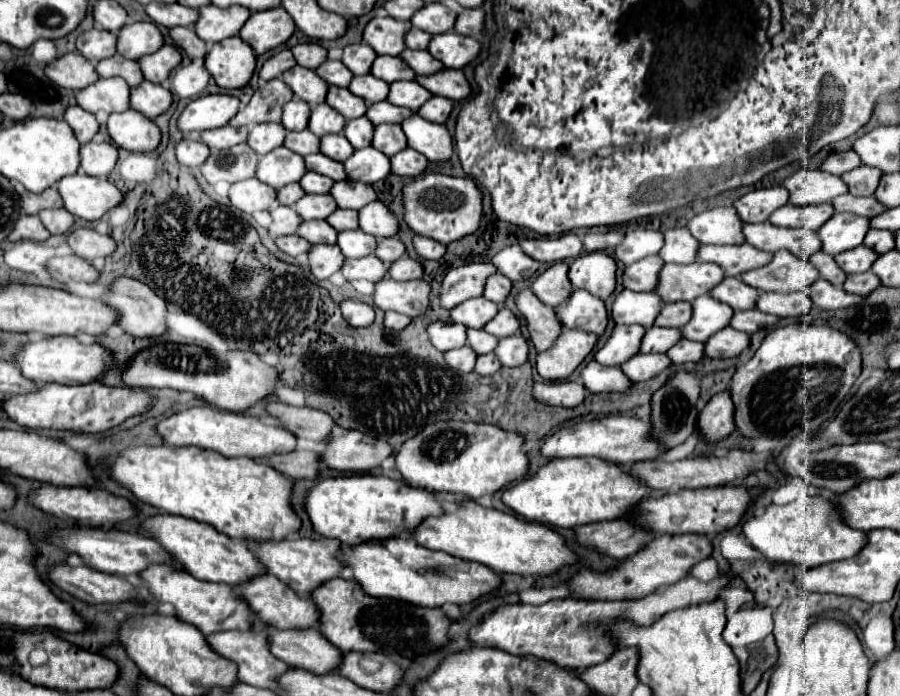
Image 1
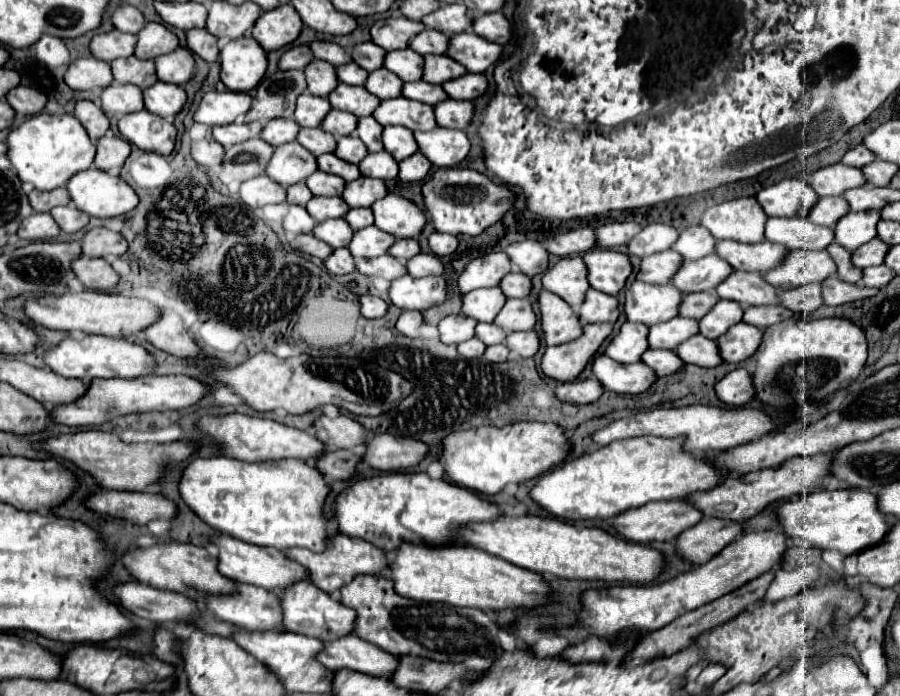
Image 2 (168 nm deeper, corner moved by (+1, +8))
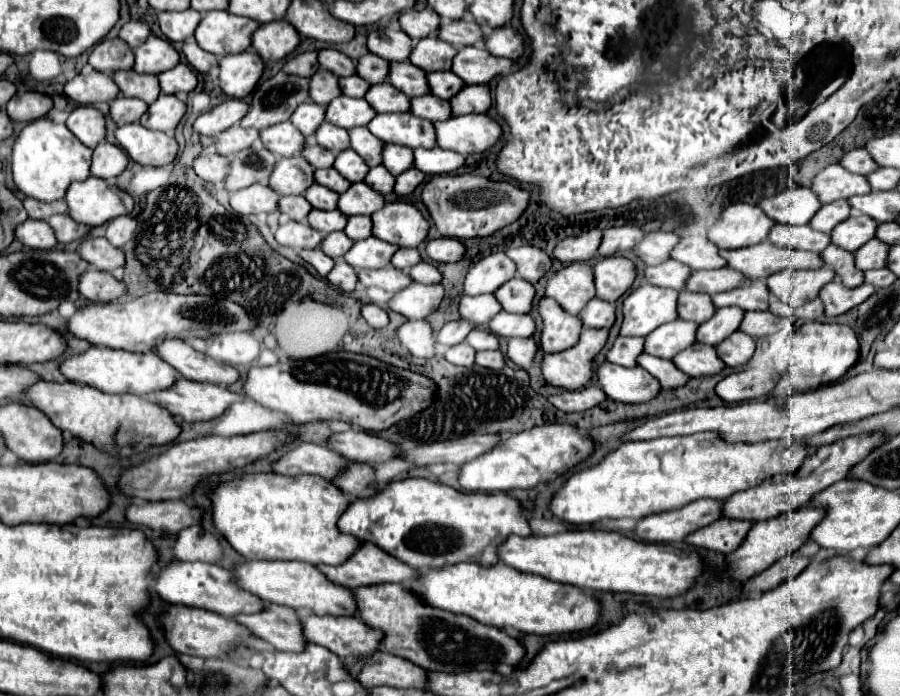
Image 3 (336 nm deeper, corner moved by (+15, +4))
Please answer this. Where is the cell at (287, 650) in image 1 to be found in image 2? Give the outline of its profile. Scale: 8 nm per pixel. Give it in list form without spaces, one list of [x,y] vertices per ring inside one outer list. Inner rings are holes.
[[[354,634],[342,636],[334,642],[326,642],[324,648],[316,654],[318,662],[328,670],[348,668],[356,672],[364,672],[370,676],[386,676],[394,672],[396,658],[374,644],[362,642]]]

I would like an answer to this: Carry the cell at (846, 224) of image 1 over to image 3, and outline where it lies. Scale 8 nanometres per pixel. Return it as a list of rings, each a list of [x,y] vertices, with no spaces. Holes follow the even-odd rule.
[[[850,216],[832,230],[832,242],[848,252],[854,252],[862,248],[868,240],[876,238],[876,226],[878,222],[874,218]]]

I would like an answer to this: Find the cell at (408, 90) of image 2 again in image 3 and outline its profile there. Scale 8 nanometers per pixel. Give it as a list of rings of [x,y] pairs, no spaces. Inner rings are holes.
[[[434,94],[428,96],[418,96],[410,100],[410,112],[418,118],[426,118],[430,122],[440,122],[452,118],[452,108],[450,102],[436,98]]]

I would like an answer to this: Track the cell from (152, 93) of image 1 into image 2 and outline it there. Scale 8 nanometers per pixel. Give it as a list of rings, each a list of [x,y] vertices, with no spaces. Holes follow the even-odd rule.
[[[160,80],[142,90],[142,96],[144,96],[144,108],[162,118],[174,118],[186,102],[186,92],[182,86],[166,84]]]

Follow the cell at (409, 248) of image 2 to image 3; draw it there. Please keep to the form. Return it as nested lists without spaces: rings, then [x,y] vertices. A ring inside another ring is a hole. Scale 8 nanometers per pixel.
[[[400,248],[392,258],[392,266],[398,270],[410,270],[418,262],[422,262],[422,258],[416,248]]]

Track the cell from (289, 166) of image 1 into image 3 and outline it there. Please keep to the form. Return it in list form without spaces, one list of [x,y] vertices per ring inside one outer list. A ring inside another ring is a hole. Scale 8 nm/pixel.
[[[304,156],[282,158],[270,178],[270,188],[280,196],[296,196],[304,194],[308,186],[314,184],[314,168],[306,162]]]

